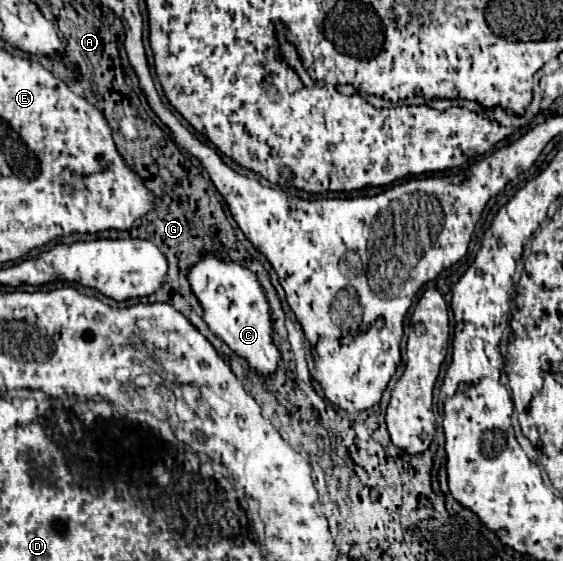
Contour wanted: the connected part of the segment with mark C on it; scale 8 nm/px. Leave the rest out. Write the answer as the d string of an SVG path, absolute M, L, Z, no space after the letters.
M206 253L188 269L188 281L192 295L202 305L204 321L210 331L216 333L238 357L246 359L258 375L272 375L278 369L280 351L274 345L272 309L258 275L236 261L218 259L214 253Z

